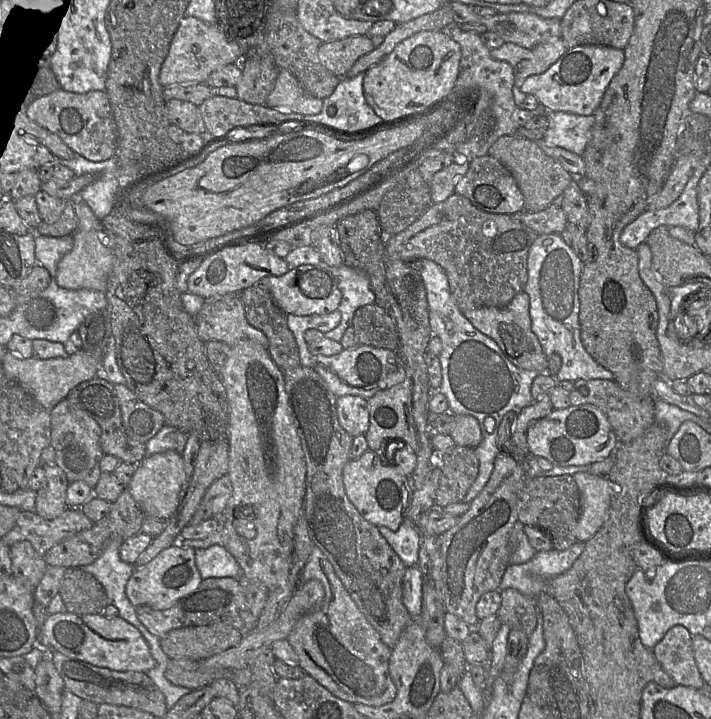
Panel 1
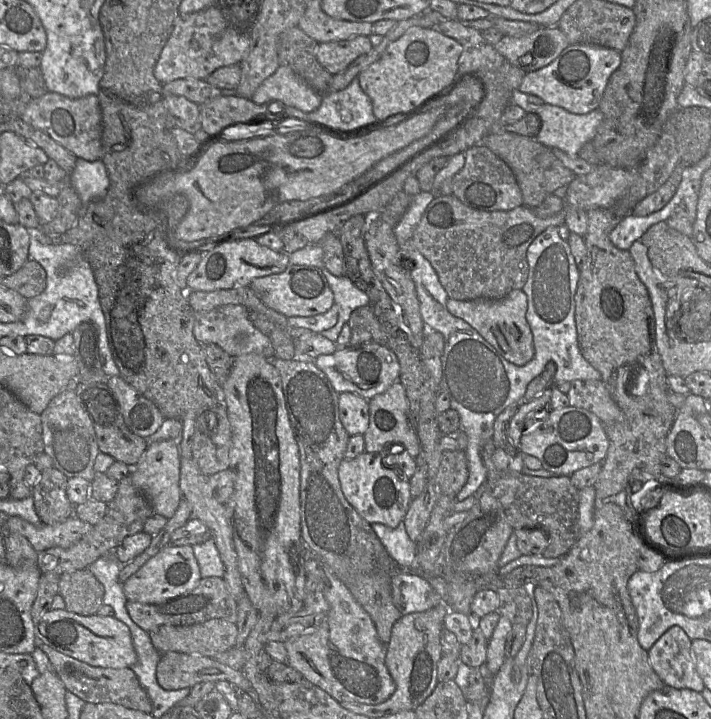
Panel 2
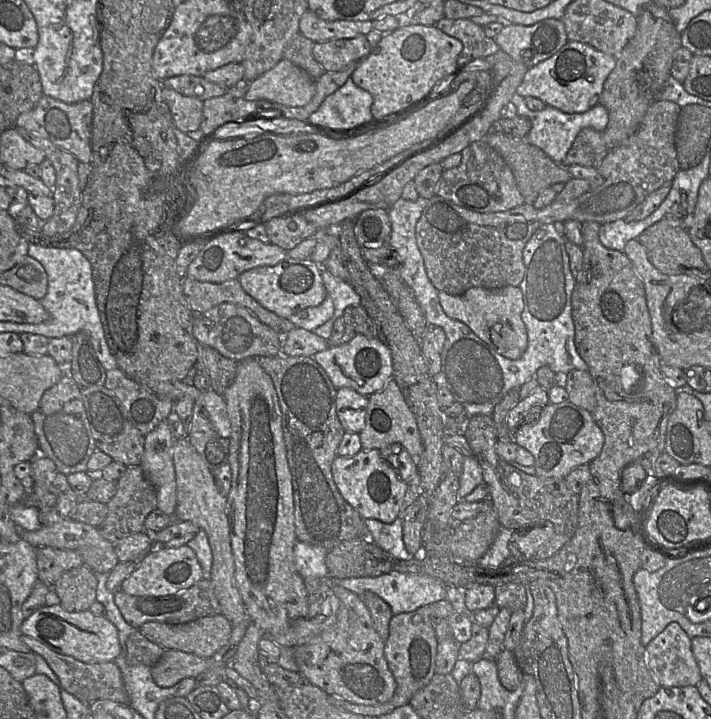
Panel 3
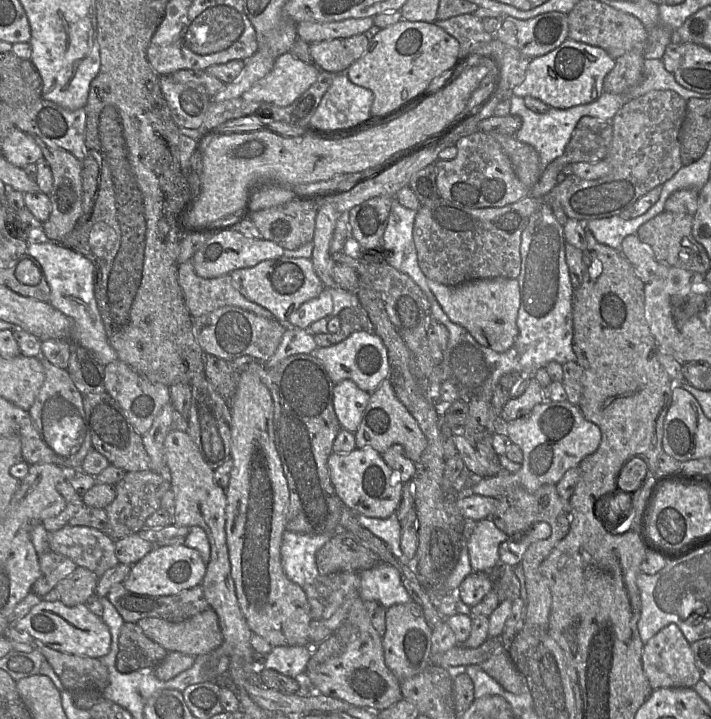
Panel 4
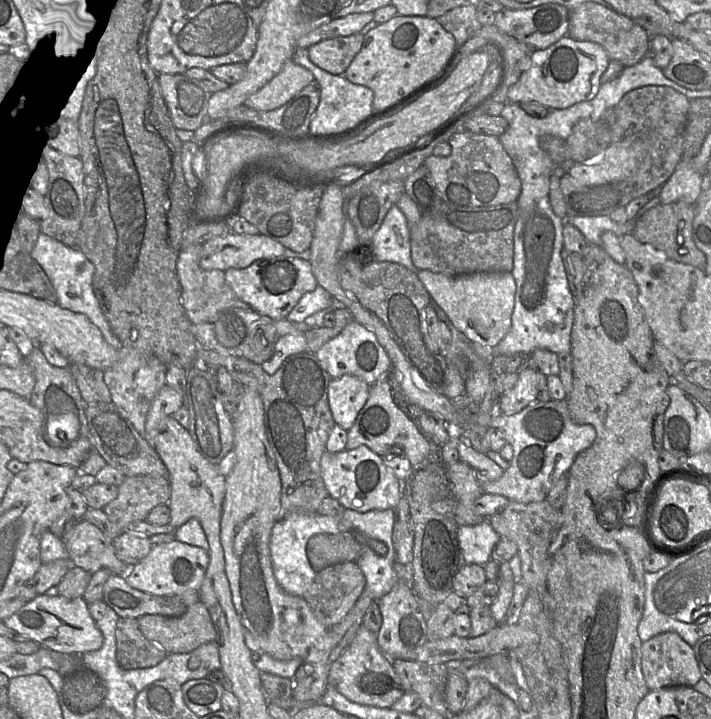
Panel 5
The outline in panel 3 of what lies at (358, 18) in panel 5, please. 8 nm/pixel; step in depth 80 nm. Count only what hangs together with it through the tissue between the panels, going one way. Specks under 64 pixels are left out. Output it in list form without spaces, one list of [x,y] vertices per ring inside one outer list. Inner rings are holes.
[[[310,10],[299,23],[299,32],[314,43],[366,36],[372,29],[372,21],[325,21]]]

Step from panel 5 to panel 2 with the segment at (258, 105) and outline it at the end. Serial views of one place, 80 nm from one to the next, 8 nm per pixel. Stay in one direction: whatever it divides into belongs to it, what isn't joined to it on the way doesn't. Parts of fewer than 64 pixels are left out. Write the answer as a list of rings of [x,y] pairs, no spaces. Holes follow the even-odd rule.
[[[280,65],[273,75],[268,77],[254,92],[251,101],[259,105],[268,105],[271,102],[279,104],[280,107],[294,107],[302,112],[311,113],[316,111],[322,103],[322,96],[311,88],[290,67]]]

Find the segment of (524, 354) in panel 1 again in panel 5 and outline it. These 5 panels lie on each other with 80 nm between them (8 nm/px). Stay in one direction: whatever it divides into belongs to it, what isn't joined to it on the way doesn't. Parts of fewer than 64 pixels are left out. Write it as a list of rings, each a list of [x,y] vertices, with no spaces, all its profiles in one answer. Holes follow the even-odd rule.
[[[418,270],[416,276],[432,301],[445,312],[455,328],[471,341],[495,347],[510,331],[516,294],[516,282],[511,272],[447,276],[429,270]]]

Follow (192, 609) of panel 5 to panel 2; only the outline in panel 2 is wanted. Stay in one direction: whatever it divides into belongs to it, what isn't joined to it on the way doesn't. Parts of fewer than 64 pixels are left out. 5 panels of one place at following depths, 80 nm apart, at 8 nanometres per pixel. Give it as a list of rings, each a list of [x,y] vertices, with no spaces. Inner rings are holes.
[[[215,618],[190,626],[162,625],[148,634],[161,654],[181,652],[214,657],[235,647],[237,627],[234,622]]]

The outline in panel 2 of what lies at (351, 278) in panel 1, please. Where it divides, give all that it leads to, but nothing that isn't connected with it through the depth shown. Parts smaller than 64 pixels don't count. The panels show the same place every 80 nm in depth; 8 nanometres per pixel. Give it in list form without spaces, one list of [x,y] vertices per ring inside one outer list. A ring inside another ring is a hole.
[[[325,266],[321,268],[337,305],[338,318],[336,324],[320,334],[332,342],[336,342],[342,327],[347,324],[351,313],[358,307],[369,304],[368,295],[360,290],[346,275],[335,276]]]

